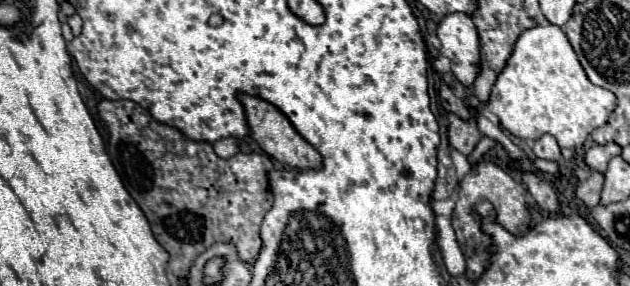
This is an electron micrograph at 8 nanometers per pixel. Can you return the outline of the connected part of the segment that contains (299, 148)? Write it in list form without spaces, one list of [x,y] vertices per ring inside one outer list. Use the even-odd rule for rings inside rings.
[[[240,94],[238,98],[246,108],[252,138],[260,144],[260,148],[270,158],[274,158],[282,164],[288,164],[290,168],[298,168],[298,170],[318,170],[318,168],[322,168],[322,156],[318,156],[318,152],[296,132],[296,128],[290,124],[290,120],[274,104],[262,100],[262,98],[256,98],[256,96],[248,96],[248,94]]]

